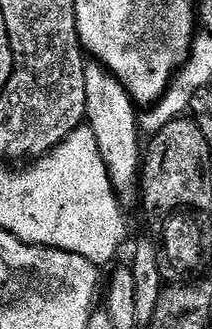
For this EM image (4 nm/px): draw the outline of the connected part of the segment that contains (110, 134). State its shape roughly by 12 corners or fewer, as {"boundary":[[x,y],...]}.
{"boundary":[[100,62],[85,69],[86,126],[111,186],[136,194],[137,104]]}

